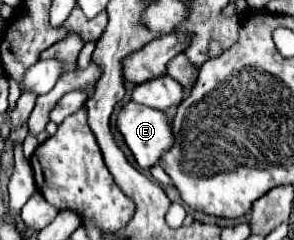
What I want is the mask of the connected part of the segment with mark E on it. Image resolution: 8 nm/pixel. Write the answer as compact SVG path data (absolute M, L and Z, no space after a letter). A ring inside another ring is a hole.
M129 101L119 113L119 131L135 155L137 165L145 171L157 165L159 157L175 143L167 115L135 101Z

